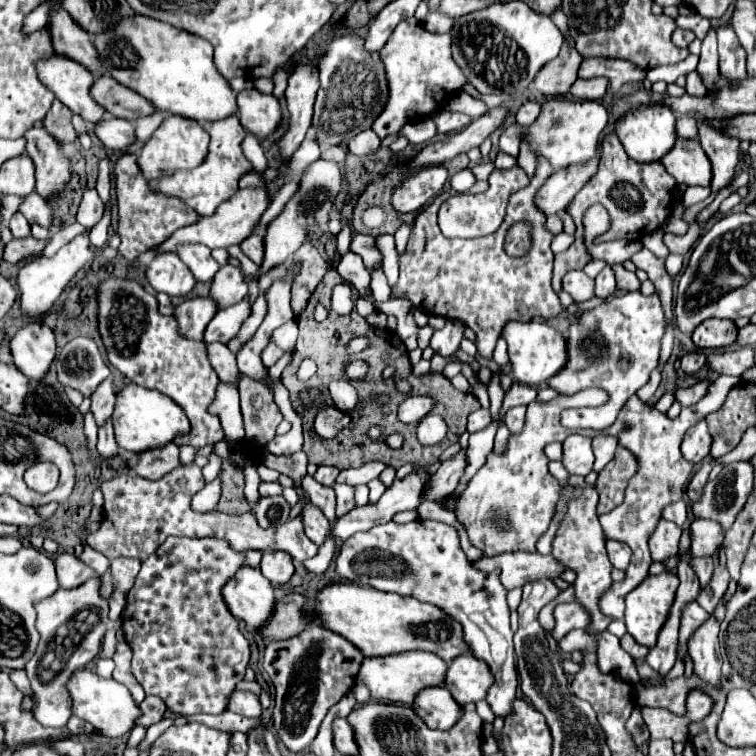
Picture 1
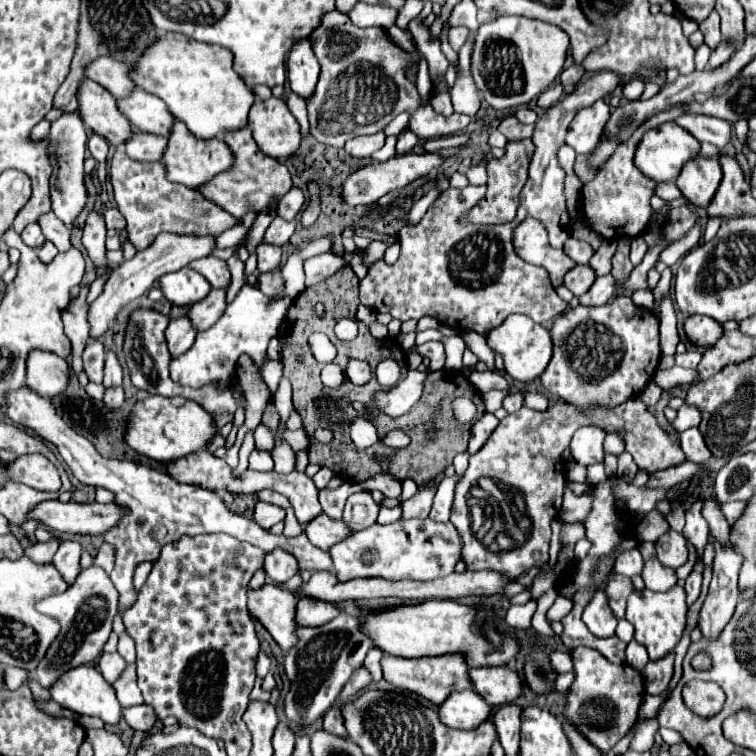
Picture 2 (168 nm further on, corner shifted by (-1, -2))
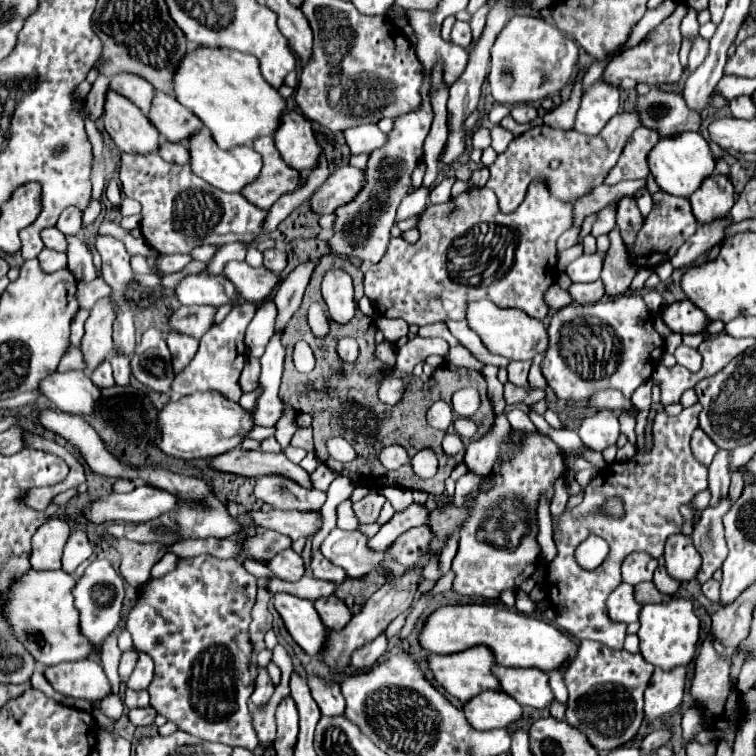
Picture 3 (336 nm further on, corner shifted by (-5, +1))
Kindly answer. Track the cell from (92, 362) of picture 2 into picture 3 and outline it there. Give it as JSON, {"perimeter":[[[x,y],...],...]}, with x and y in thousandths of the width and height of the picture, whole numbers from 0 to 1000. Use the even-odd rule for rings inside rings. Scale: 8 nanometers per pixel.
{"perimeter":[[[140,474],[119,497],[124,503],[124,508],[130,508],[132,513],[146,513],[151,511],[151,500],[148,500],[148,487],[146,487],[146,474]]]}

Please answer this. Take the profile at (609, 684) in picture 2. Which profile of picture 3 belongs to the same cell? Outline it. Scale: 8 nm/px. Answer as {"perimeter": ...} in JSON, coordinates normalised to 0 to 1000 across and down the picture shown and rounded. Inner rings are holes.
{"perimeter":[[[770,847],[757,870],[746,897],[751,907],[749,955],[775,971],[791,995],[804,995],[817,984],[839,976],[847,955],[852,952],[852,913],[865,889],[849,865],[831,865],[828,860],[810,860],[794,849]]]}

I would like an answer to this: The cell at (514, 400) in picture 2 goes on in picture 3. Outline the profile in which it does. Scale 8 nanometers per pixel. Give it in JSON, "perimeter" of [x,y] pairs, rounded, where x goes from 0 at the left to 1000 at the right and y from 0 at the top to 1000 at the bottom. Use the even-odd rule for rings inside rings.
{"perimeter":[[[675,479],[672,481],[672,503],[688,513],[701,516],[698,489],[701,489],[701,479]]]}

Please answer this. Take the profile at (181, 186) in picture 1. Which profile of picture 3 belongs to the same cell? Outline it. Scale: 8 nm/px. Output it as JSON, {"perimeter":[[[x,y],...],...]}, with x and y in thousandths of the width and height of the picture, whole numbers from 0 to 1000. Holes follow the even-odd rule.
{"perimeter":[[[347,180],[336,185],[336,198],[347,206],[347,228],[341,235],[320,249],[320,259],[331,265],[331,270],[354,278],[370,259],[384,257],[394,249],[397,228],[384,222],[373,206],[368,204],[362,185],[357,180]]]}

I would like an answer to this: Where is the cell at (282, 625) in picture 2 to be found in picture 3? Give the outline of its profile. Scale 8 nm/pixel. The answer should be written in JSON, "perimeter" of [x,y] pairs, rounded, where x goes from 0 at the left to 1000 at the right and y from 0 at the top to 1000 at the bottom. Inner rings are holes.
{"perimeter":[[[365,783],[360,788],[360,796],[389,849],[405,865],[418,868],[421,857],[426,857],[426,847],[431,844],[431,828],[421,817],[413,796],[376,783]]]}

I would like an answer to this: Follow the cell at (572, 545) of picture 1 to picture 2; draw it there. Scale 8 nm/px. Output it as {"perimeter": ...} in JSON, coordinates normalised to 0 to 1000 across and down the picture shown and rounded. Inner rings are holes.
{"perimeter":[[[810,758],[807,761],[807,769],[804,769],[804,776],[802,776],[802,784],[804,784],[804,795],[807,795],[807,803],[812,808],[812,813],[817,819],[825,819],[825,808],[828,808],[828,792],[831,787],[839,782],[839,774],[831,763],[825,761],[815,761]]]}

